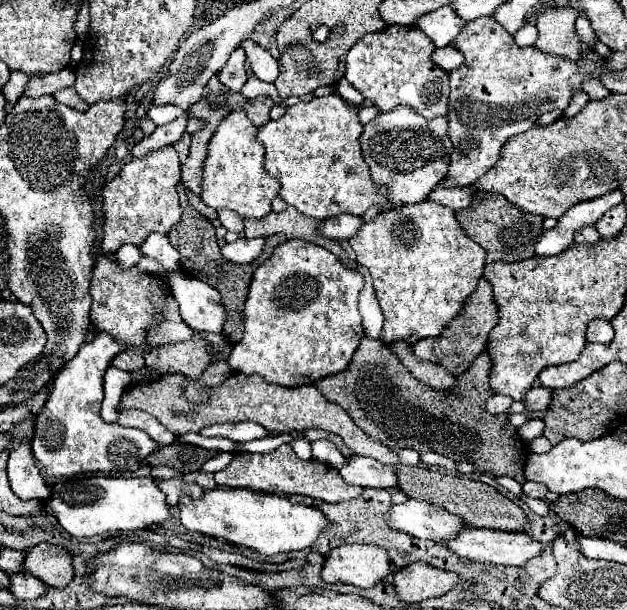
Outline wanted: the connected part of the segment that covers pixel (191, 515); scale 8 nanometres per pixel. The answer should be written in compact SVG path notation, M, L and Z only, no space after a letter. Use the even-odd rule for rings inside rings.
M213 488L197 500L183 496L179 500L179 520L187 530L223 538L235 546L245 546L263 556L309 548L327 528L327 518L311 506L291 504L287 496L263 494L243 488Z

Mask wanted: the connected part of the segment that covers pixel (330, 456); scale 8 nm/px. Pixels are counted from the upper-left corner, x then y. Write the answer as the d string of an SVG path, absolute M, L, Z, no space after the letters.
M317 440L311 446L313 446L313 458L319 462L333 468L341 468L343 464L347 464L347 458L343 458L341 452L329 440Z

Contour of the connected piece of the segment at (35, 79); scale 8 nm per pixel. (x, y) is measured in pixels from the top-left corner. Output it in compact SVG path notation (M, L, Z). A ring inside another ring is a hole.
M63 68L53 74L45 76L33 76L25 87L24 94L30 97L39 97L46 94L53 94L55 90L61 90L65 86L71 86L75 82L75 74L69 68Z

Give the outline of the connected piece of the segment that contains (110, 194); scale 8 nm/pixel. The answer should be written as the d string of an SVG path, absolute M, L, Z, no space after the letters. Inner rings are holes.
M173 146L149 152L145 158L129 160L103 188L103 252L115 254L123 244L141 246L151 232L167 234L181 218L177 196L179 180L179 160Z

